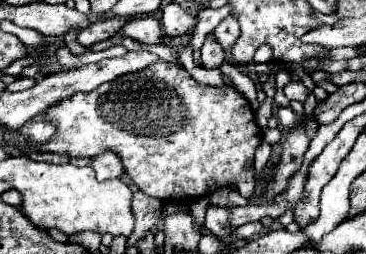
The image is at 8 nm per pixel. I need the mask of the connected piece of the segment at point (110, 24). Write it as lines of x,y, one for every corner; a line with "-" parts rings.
107,18
107,20
97,20
85,32
77,34
77,42
85,48
91,48
95,42
101,42
105,38
111,38
127,20
125,18

